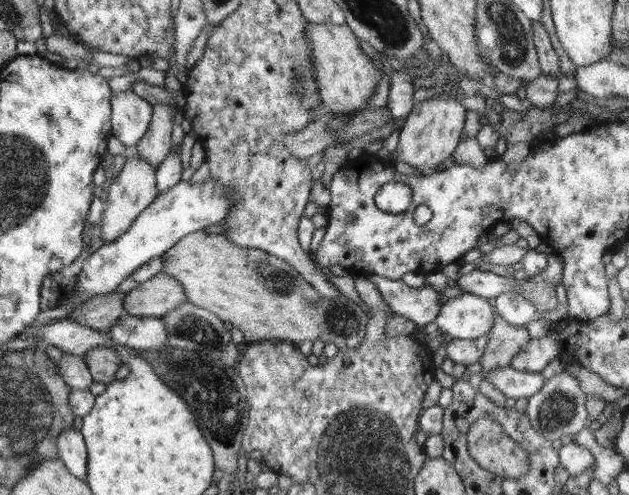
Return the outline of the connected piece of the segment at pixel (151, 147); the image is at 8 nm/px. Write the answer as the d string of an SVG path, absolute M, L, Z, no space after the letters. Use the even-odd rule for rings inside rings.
M153 105L153 119L151 126L147 129L146 135L140 140L132 153L134 152L147 159L151 167L159 167L163 159L169 155L172 146L173 118L177 115L179 108L171 105Z

